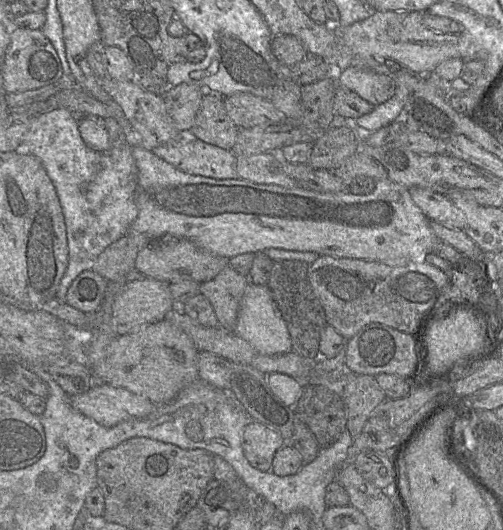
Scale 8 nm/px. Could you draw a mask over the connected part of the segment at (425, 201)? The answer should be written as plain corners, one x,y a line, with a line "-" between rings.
413,187
409,189
413,202
431,221
455,230
465,228
465,215
449,198
430,189

